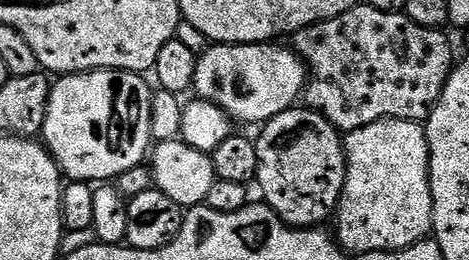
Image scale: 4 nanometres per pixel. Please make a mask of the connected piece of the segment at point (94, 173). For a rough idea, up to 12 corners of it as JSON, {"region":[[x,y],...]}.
{"region":[[133,71],[54,80],[41,142],[68,180],[114,181],[153,143]]}

